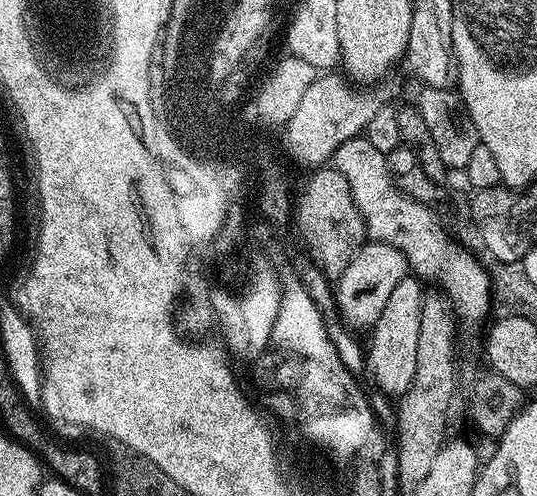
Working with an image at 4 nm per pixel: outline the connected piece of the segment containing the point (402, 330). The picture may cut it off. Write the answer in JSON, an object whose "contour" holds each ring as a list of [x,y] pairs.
{"contour":[[[406,277],[391,289],[391,298],[383,305],[383,313],[379,313],[379,321],[371,329],[367,371],[387,394],[394,397],[405,395],[407,389],[411,389],[411,381],[415,381],[415,353],[419,346],[419,317],[424,300],[422,280]]]}

